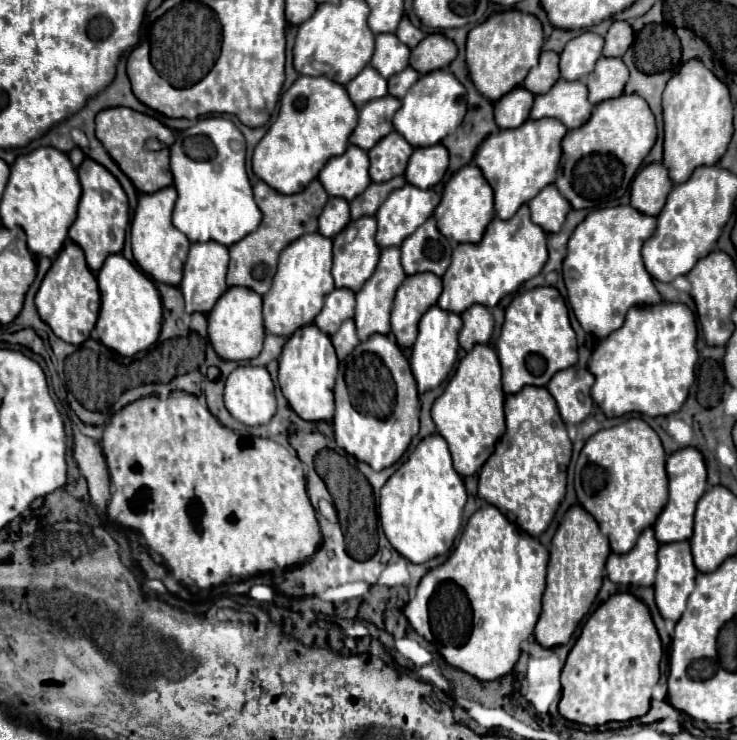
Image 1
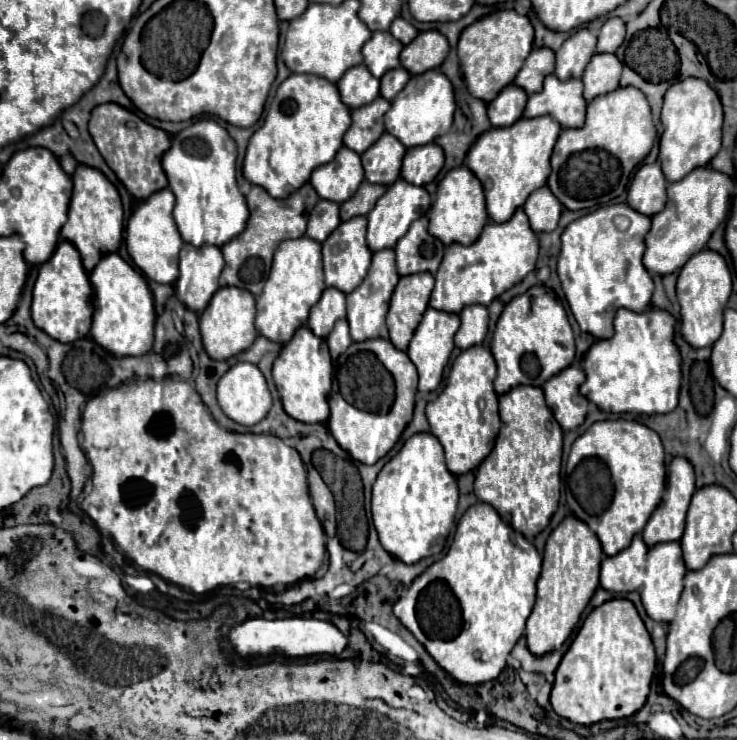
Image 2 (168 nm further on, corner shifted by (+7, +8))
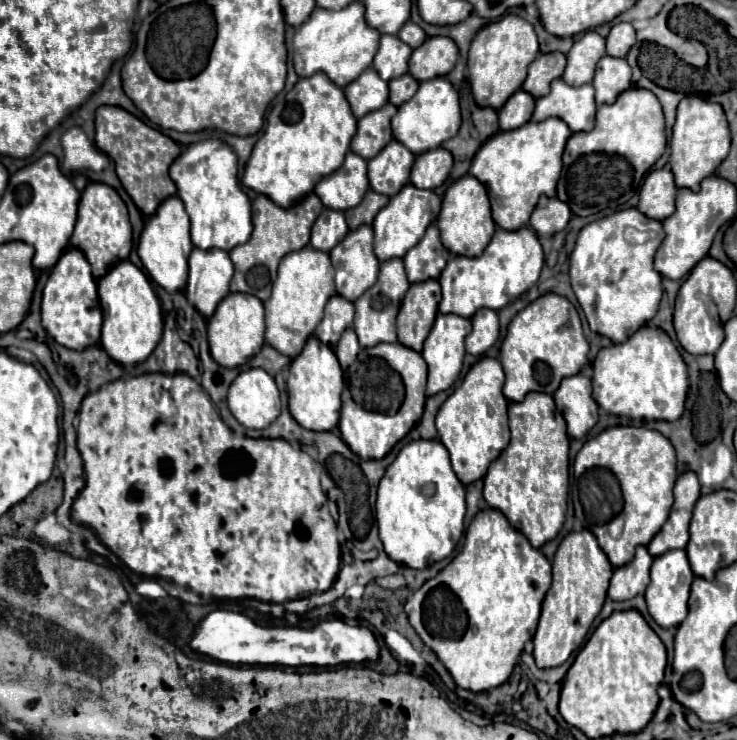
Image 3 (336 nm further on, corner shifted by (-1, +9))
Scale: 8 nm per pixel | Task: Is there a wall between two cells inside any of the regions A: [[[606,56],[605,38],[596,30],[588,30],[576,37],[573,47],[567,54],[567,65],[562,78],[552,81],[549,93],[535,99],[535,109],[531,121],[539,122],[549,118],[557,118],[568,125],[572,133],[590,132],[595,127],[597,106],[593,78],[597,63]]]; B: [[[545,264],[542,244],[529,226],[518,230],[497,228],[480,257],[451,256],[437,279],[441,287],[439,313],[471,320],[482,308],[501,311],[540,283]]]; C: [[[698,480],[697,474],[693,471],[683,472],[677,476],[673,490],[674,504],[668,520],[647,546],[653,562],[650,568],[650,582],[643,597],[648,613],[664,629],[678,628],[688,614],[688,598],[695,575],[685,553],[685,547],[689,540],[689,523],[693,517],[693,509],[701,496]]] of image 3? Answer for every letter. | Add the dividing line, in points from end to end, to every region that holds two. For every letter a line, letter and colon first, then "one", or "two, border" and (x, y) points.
A: two, border (560, 78), (574, 86), (587, 83), (592, 84)
B: one
C: two, border (684, 550), (672, 548), (653, 558)

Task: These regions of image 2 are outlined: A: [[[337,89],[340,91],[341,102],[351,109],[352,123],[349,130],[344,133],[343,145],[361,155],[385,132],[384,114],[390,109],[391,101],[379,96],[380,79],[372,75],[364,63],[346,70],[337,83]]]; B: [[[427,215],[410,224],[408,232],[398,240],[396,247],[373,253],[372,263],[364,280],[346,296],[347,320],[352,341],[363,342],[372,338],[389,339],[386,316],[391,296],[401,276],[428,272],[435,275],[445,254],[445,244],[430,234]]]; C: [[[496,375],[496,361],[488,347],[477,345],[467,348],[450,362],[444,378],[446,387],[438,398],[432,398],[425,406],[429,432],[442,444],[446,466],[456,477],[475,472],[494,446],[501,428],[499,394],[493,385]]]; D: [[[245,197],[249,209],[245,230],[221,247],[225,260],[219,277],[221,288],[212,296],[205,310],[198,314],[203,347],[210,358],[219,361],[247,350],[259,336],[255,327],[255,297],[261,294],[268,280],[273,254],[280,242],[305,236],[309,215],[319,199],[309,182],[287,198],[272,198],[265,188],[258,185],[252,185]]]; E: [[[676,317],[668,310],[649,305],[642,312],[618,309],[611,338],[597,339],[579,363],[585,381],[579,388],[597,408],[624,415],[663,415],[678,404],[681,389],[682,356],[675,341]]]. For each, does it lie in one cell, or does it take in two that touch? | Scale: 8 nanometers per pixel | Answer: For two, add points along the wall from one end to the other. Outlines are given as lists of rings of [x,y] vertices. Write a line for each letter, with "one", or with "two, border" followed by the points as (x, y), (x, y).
A: two, border (378, 96), (367, 104), (351, 109)
B: two, border (393, 248), (394, 265), (400, 276)
C: one
D: two, border (221, 287), (224, 285), (235, 285), (247, 289), (255, 296)
E: one

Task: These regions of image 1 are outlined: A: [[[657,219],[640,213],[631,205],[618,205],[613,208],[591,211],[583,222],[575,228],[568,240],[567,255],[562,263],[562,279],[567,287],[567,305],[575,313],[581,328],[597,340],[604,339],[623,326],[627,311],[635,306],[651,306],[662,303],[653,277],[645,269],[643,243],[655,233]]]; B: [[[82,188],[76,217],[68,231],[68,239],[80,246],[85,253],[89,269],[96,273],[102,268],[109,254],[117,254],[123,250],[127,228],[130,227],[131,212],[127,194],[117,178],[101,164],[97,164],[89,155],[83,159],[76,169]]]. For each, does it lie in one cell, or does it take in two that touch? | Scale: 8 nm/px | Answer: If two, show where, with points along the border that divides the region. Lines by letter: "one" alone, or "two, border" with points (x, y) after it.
A: one
B: one

